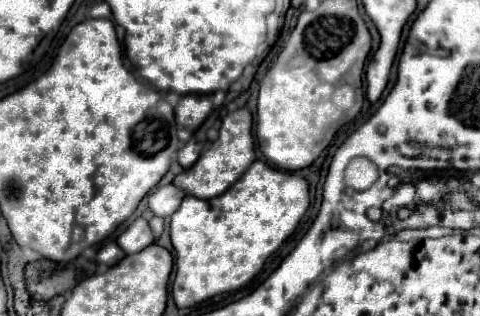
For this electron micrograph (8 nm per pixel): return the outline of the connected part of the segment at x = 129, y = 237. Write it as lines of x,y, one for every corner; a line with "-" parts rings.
137,218
119,238
117,244
127,252
127,254
137,254
143,248
151,246
155,242
155,236
149,228
149,222
145,218

